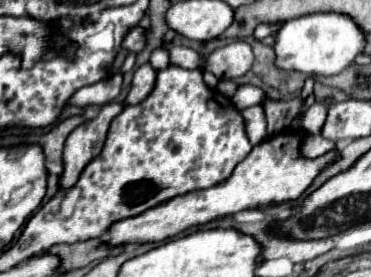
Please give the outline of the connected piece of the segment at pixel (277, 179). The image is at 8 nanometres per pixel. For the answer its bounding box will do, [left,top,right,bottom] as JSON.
[105,127,337,247]

